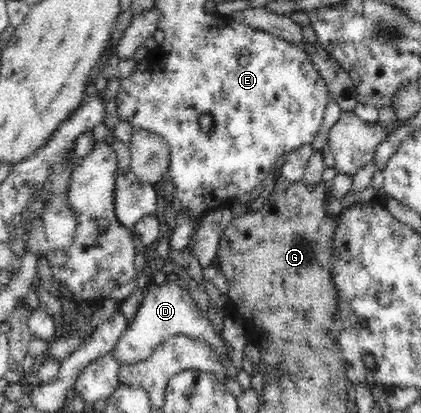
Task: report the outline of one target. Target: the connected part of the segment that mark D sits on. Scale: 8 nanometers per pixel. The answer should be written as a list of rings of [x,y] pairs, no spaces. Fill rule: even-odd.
[[[178,277],[176,283],[170,283],[167,278],[162,285],[150,280],[144,291],[144,298],[135,316],[128,320],[128,324],[117,340],[115,348],[111,350],[117,357],[119,364],[139,362],[147,358],[160,342],[175,335],[185,335],[196,342],[202,343],[203,347],[208,347],[215,351],[218,358],[229,360],[229,344],[223,335],[211,324],[207,317],[207,312],[203,311],[195,300],[189,295],[187,288]]]

